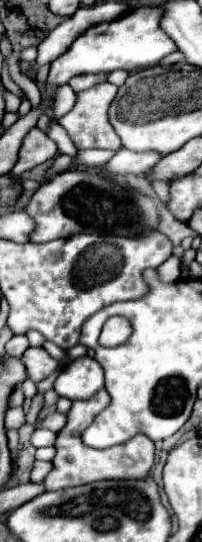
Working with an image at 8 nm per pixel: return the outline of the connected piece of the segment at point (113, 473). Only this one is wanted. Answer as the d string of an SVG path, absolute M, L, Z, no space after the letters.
M105 388L89 400L73 402L73 406L67 414L67 424L59 432L59 438L57 438L57 444L55 444L57 456L53 460L53 470L43 480L47 490L63 490L63 488L71 488L71 486L91 484L91 482L97 482L97 480L143 480L143 478L147 478L147 474L153 466L153 452L155 452L155 446L149 438L137 436L137 438L131 438L125 444L111 446L111 448L105 448L105 450L95 450L95 448L89 448L89 446L83 444L83 440L81 440L83 430L93 422L93 418L101 410L107 408L109 402L111 402L111 398L109 398Z

